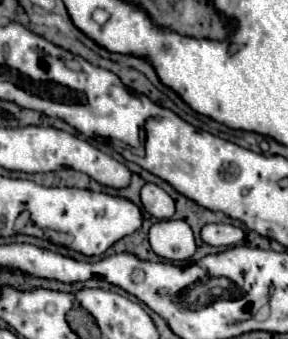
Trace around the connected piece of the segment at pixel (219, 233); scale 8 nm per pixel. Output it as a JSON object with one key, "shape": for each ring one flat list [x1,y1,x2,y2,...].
{"shape":[[205,224,201,228,201,240,209,246,217,246,217,248,227,248,227,246,235,246,245,238,243,230,231,224]]}

